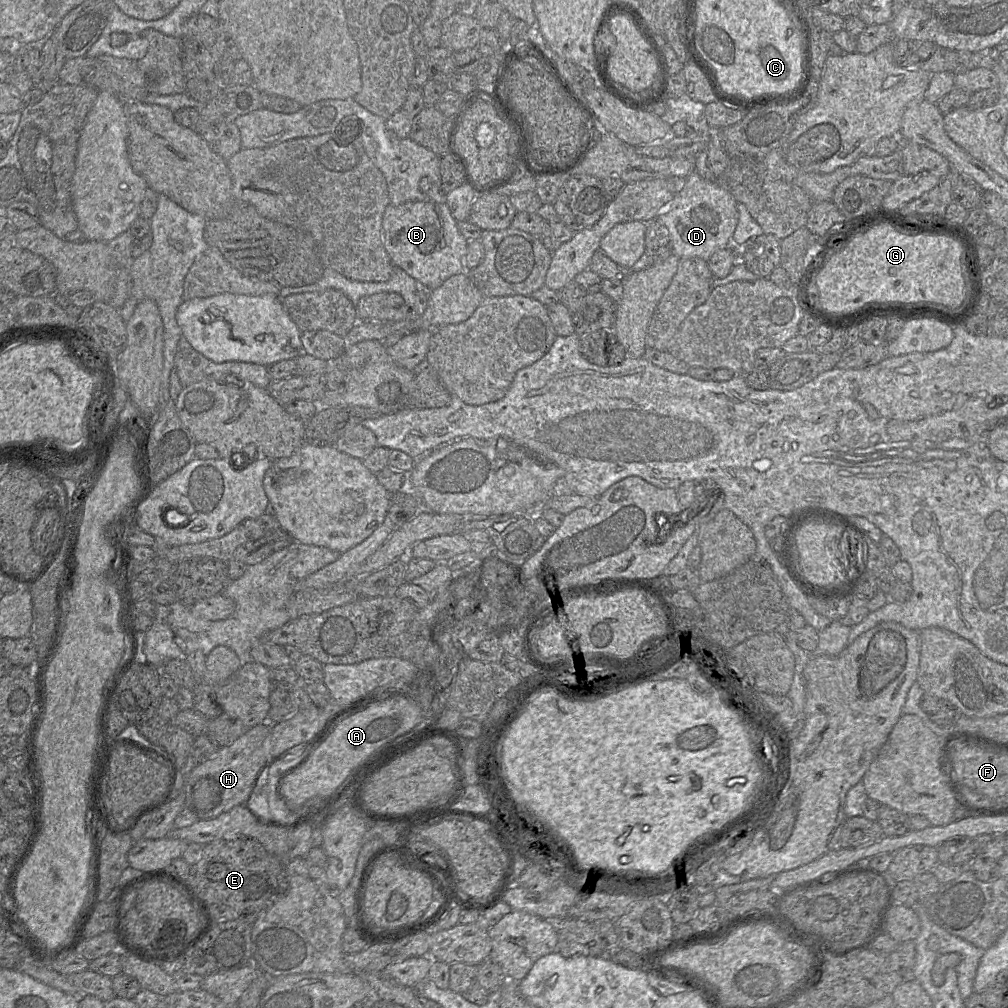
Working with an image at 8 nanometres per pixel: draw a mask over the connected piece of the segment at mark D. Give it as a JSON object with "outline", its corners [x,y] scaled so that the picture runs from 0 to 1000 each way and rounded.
{"outline":[[[688,170],[672,183],[667,200],[650,218],[662,226],[668,252],[674,257],[696,256],[702,259],[711,248],[726,244],[732,216],[731,199],[726,192]]]}

